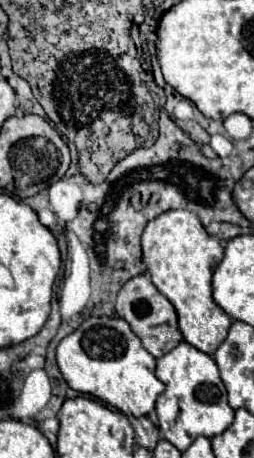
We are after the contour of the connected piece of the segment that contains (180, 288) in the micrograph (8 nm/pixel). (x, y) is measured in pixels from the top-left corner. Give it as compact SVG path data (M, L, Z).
M165 211L149 221L143 231L143 263L153 285L173 303L183 339L195 349L213 355L227 337L231 319L211 297L211 275L223 257L223 247L217 237L211 237L199 217L191 211Z

